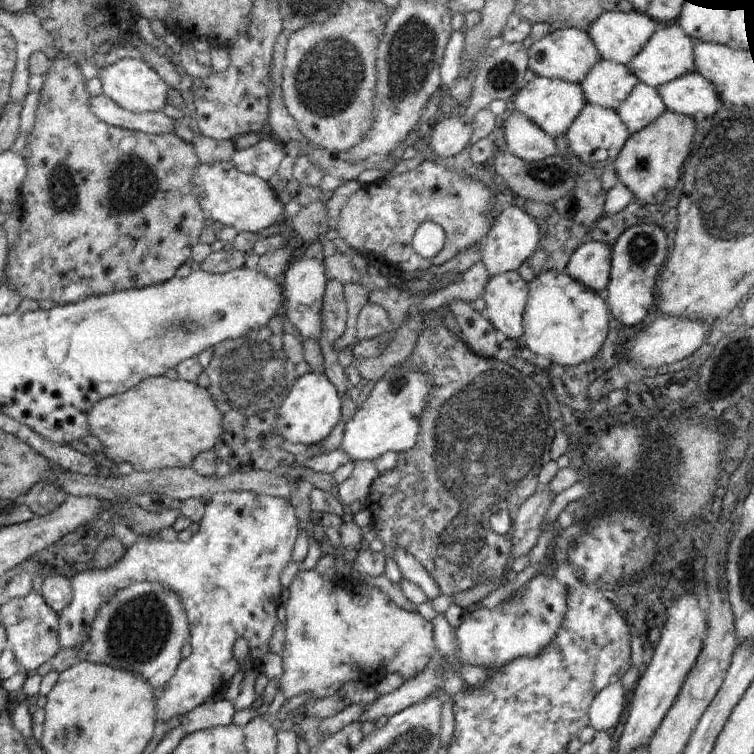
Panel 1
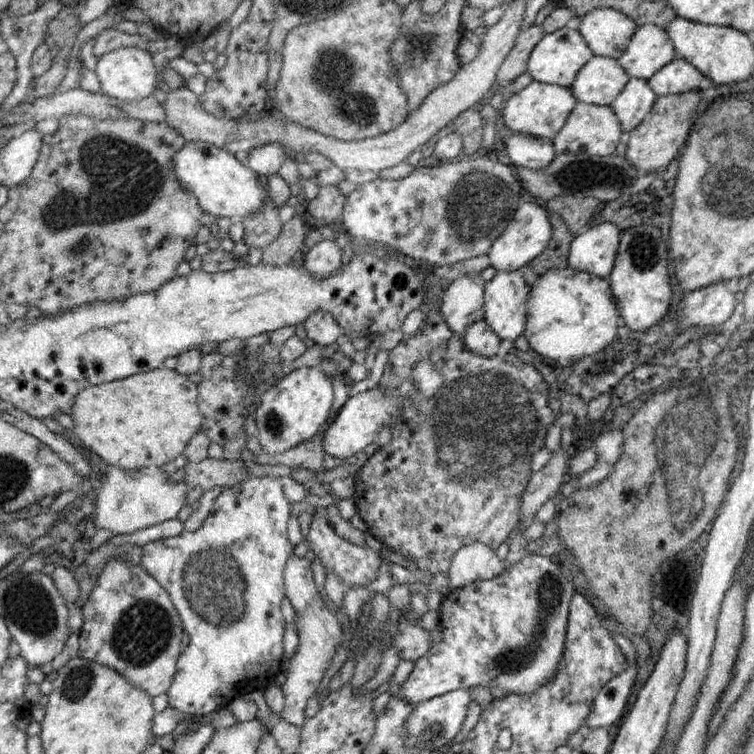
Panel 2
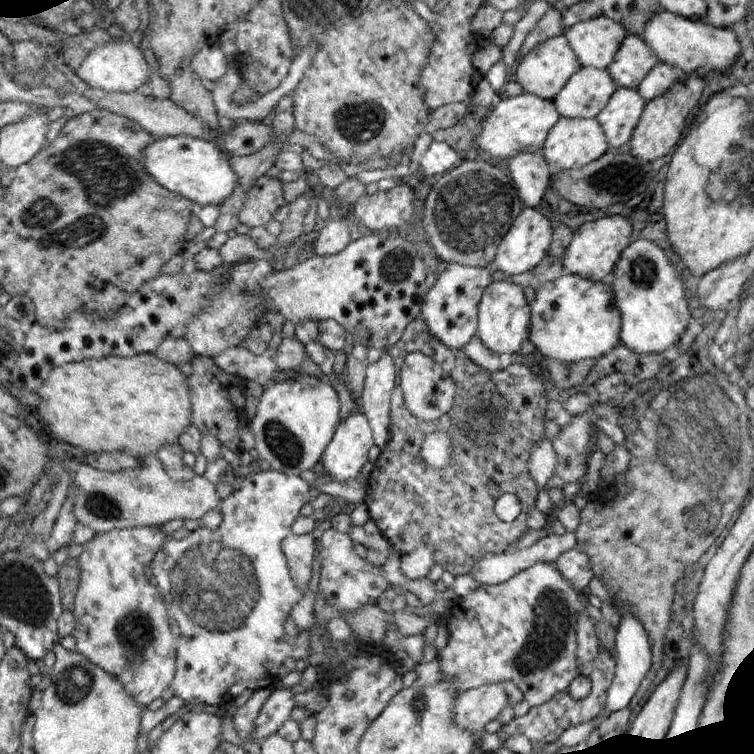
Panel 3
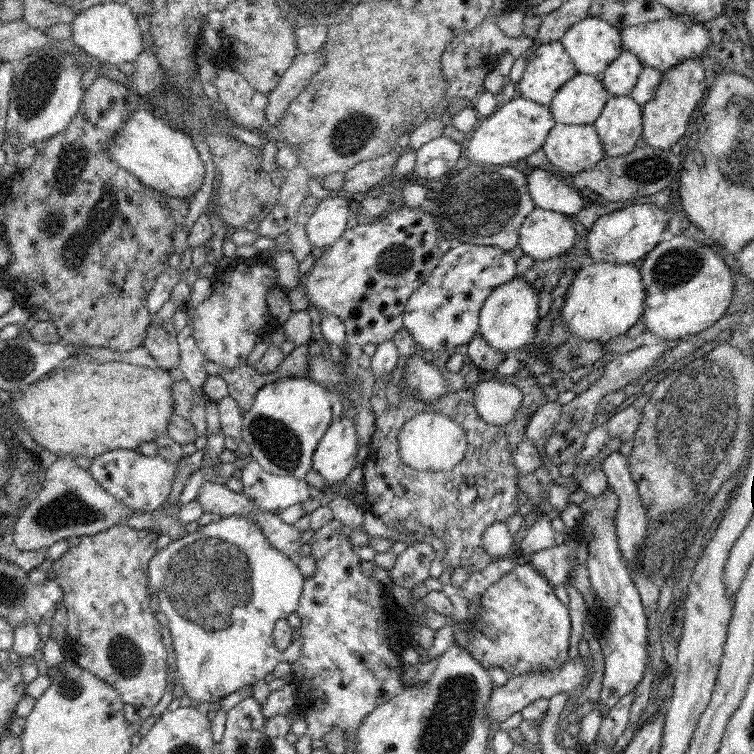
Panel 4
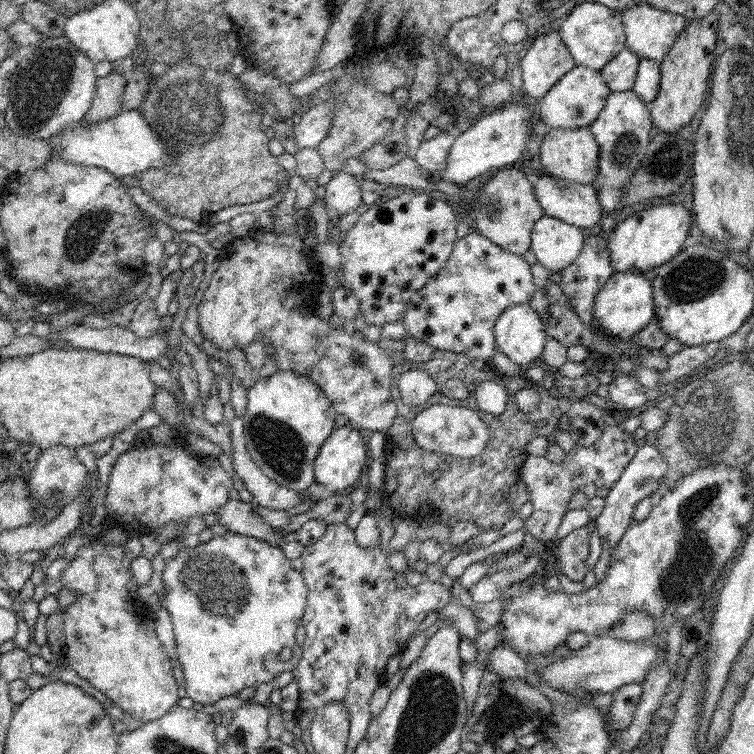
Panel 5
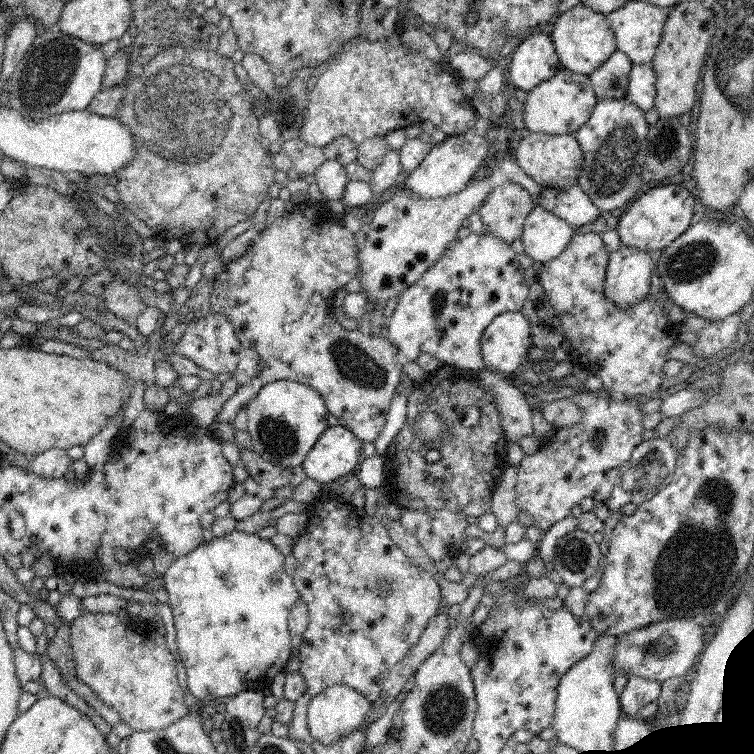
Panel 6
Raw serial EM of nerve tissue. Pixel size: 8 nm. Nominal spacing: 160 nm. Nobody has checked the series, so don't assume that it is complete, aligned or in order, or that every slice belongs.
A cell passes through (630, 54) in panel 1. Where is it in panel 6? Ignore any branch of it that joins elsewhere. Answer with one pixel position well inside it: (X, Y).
(584, 39)

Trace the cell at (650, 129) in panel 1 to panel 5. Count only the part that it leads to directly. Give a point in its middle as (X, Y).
(687, 66)

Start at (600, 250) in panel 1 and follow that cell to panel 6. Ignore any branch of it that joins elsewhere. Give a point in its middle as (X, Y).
(657, 219)

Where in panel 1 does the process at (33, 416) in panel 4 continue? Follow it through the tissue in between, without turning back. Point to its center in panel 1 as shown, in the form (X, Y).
(162, 424)

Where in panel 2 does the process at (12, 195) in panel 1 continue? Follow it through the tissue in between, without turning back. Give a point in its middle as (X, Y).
(15, 162)

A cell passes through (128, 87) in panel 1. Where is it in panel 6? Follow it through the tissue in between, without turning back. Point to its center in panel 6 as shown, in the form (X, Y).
(106, 15)

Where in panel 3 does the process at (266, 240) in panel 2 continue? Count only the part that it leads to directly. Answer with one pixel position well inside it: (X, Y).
(264, 199)

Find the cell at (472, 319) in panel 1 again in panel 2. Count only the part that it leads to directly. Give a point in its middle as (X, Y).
(479, 337)

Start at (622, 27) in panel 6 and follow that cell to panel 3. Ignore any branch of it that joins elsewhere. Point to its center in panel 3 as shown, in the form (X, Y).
(694, 46)

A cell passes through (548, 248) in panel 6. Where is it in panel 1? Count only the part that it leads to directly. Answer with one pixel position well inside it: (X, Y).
(514, 236)

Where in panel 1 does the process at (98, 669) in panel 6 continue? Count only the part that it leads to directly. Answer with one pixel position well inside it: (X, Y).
(141, 630)

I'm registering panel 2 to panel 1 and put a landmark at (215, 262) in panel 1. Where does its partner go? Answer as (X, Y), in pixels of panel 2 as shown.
(219, 260)

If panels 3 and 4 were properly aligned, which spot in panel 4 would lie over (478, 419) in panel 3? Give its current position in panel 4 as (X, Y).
(474, 415)

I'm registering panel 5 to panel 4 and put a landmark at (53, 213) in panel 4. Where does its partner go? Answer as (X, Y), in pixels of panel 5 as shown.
(48, 212)

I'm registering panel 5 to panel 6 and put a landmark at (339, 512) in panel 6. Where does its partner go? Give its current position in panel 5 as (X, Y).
(341, 521)

